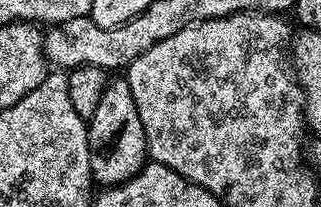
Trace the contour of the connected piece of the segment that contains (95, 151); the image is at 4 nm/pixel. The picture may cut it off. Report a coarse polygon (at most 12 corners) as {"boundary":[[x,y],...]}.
{"boundary":[[126,77],[87,122],[91,177],[120,186],[147,165]]}

